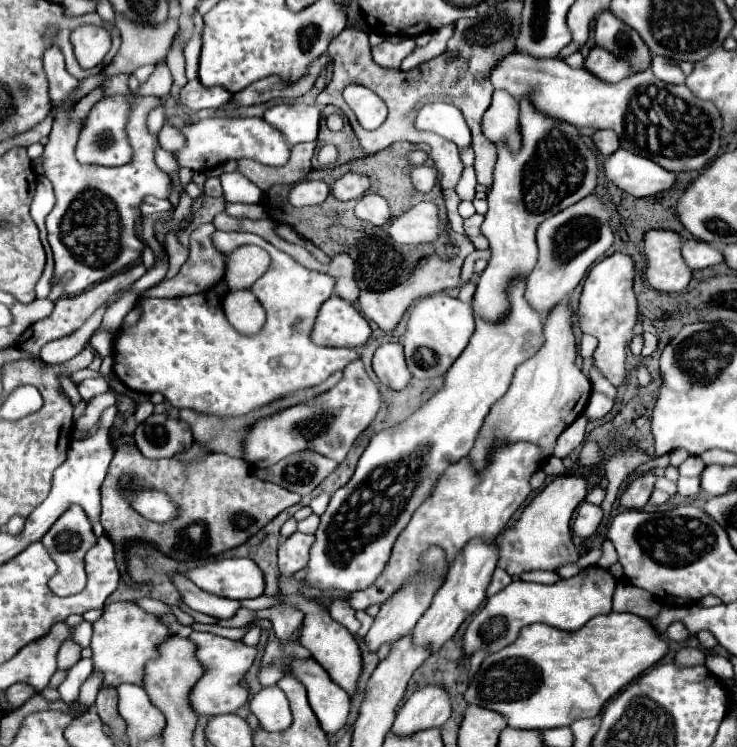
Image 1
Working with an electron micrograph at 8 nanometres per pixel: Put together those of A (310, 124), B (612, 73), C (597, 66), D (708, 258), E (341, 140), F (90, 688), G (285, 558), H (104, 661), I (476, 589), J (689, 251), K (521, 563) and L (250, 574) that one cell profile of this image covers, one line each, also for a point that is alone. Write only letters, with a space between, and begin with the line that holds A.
A
B C
D J
E
F
G
H
I
K
L

